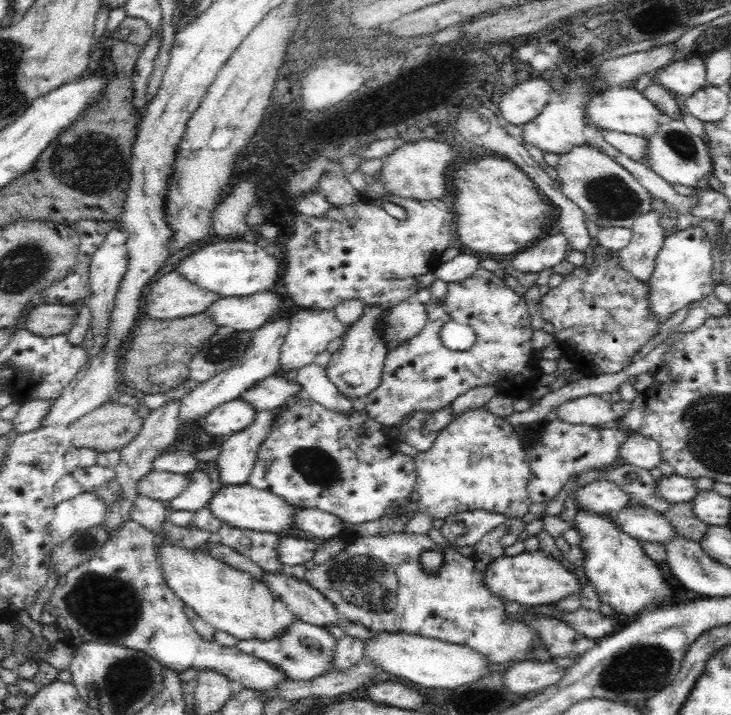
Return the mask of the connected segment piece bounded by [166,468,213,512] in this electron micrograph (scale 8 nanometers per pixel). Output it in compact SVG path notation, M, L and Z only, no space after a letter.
M196 468L184 476L187 476L188 485L179 496L166 503L168 509L196 512L200 508L206 507L208 500L213 496L208 474L202 469Z

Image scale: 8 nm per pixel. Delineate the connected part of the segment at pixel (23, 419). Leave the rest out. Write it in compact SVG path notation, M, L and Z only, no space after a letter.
M28 400L26 404L20 406L18 414L10 421L12 422L12 430L2 437L6 437L8 442L12 442L21 434L41 428L41 421L48 413L51 405L51 400Z

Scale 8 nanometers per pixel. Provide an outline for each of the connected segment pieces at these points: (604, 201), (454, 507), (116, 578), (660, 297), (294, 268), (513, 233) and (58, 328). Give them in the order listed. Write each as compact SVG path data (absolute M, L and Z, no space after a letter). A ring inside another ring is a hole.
M594 145L572 147L570 152L560 155L555 170L564 196L577 204L586 222L594 223L599 230L610 227L631 228L638 216L650 212L651 194L635 182L633 175Z
M487 406L471 409L467 412L454 415L452 421L446 425L446 428L442 428L442 430L438 432L438 436L436 436L430 448L426 449L425 452L418 452L414 457L412 457L412 461L414 461L415 488L418 496L420 497L417 501L418 506L420 507L419 511L427 514L432 519L441 518L444 520L445 518L448 518L448 516L452 516L458 512L471 510L498 513L508 518L522 518L522 516L528 512L530 504L532 504L527 490L527 486L531 478L530 463L526 456L525 449L522 448L521 437L515 431L514 426L510 425L508 418L501 418L500 416L493 415Z
M136 521L125 522L109 533L109 539L98 554L69 570L52 590L50 602L57 612L56 625L67 635L66 640L74 647L89 642L122 645L134 651L145 652L163 667L178 672L188 668L203 671L210 669L226 677L228 681L240 682L246 689L266 690L280 684L284 675L254 656L239 651L235 646L223 646L214 640L204 639L196 632L184 613L184 601L168 586L157 557L155 534Z
M690 227L665 238L658 251L654 270L646 281L648 286L648 309L656 319L658 327L669 320L678 310L694 305L704 296L712 293L713 284L709 277L712 270L712 244L706 232L700 227Z
M385 194L376 201L360 199L349 205L332 206L325 219L296 213L294 234L286 244L286 270L281 277L288 296L307 310L332 310L342 301L360 301L365 305L388 306L415 297L422 288L419 277L434 272L441 263L440 256L450 245L453 214L441 210L429 200L410 200ZM392 202L406 211L406 220L388 215L382 204Z
M486 153L451 171L456 194L450 196L456 214L456 234L461 250L480 255L507 255L526 250L542 234L542 224L552 216L552 206L540 200L539 190L527 174L508 159Z
M34 302L27 308L24 329L41 336L67 335L74 324L76 309L72 305L46 304Z

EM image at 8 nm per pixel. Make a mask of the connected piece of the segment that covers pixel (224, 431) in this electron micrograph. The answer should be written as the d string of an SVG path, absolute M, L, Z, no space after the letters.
M235 399L212 408L199 424L204 432L212 437L230 436L250 427L254 418L254 408L242 400Z

